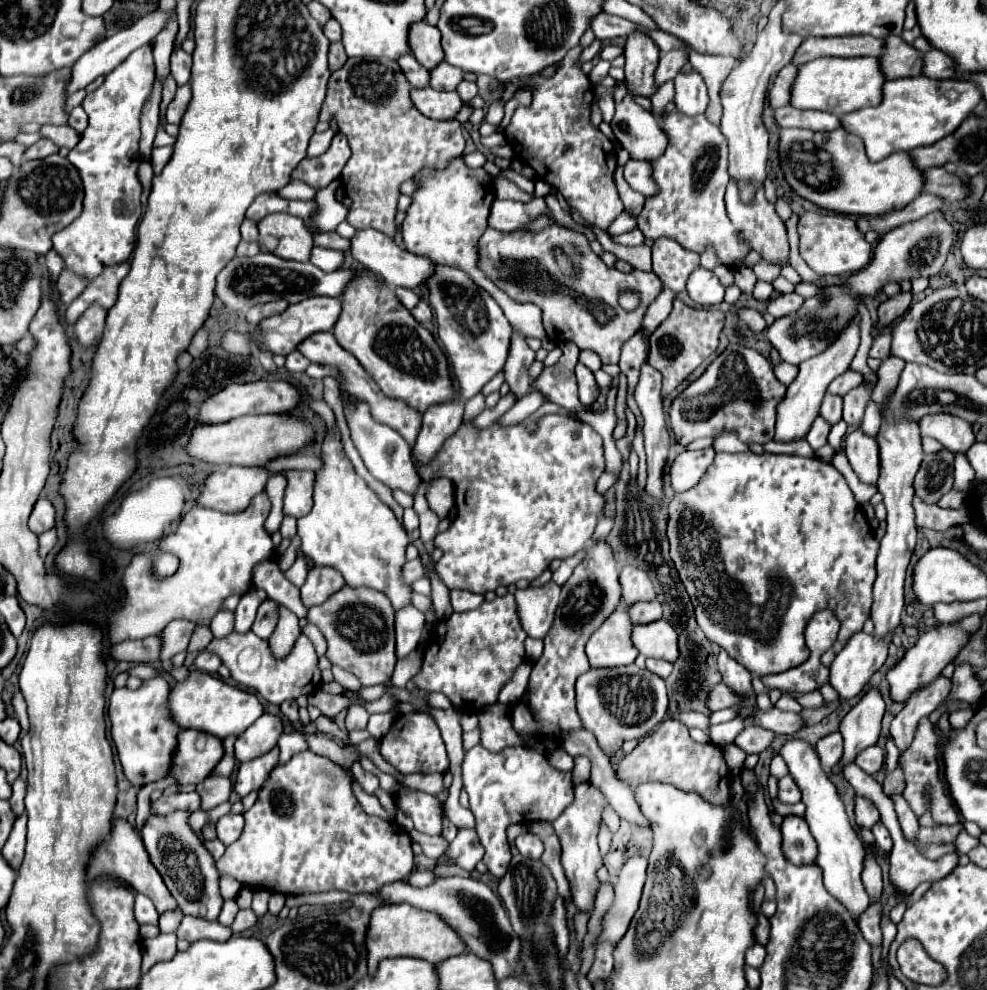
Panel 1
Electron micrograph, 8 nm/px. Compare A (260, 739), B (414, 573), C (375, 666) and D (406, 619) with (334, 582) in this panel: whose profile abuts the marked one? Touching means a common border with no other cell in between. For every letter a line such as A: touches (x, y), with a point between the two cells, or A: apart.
A: apart
B: apart
C: touches (326, 599)
D: apart

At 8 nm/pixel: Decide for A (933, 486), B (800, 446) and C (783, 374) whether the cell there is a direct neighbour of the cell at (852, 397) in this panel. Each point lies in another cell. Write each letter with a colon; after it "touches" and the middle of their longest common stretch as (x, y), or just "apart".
A: apart
B: apart
C: apart

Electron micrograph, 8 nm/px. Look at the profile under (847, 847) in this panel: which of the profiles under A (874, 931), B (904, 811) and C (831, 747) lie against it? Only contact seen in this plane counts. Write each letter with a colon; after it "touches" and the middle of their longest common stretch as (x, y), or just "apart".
A: touches (863, 911)
B: apart
C: touches (819, 759)

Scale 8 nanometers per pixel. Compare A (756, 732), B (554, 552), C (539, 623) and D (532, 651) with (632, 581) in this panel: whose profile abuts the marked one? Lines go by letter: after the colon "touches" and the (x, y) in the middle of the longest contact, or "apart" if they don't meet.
A: apart
B: apart
C: apart
D: apart

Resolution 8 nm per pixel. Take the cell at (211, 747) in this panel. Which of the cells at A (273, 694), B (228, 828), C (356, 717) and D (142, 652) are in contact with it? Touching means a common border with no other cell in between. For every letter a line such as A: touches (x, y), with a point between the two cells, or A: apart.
A: apart
B: apart
C: apart
D: apart

